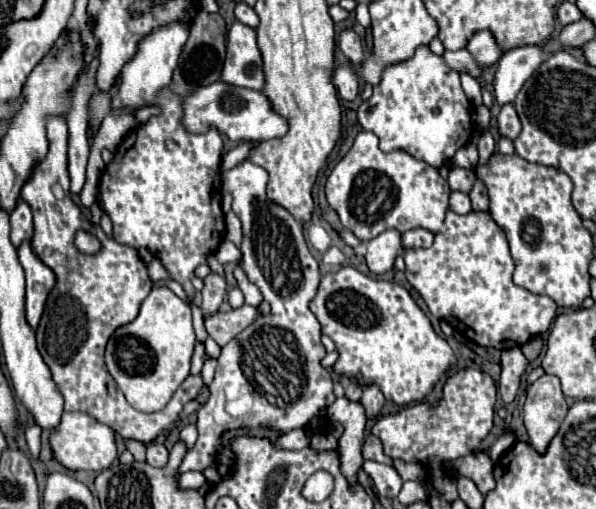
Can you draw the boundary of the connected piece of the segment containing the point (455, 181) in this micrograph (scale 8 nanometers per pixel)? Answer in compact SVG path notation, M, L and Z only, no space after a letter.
M452 167L448 173L448 183L452 191L462 191L462 193L470 193L472 185L476 181L476 175L472 169L460 169L460 167Z

